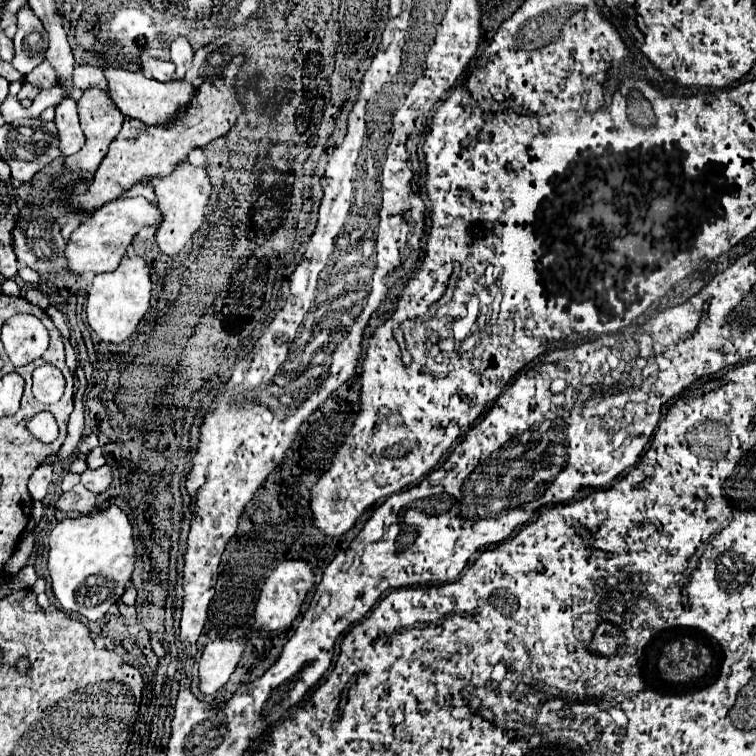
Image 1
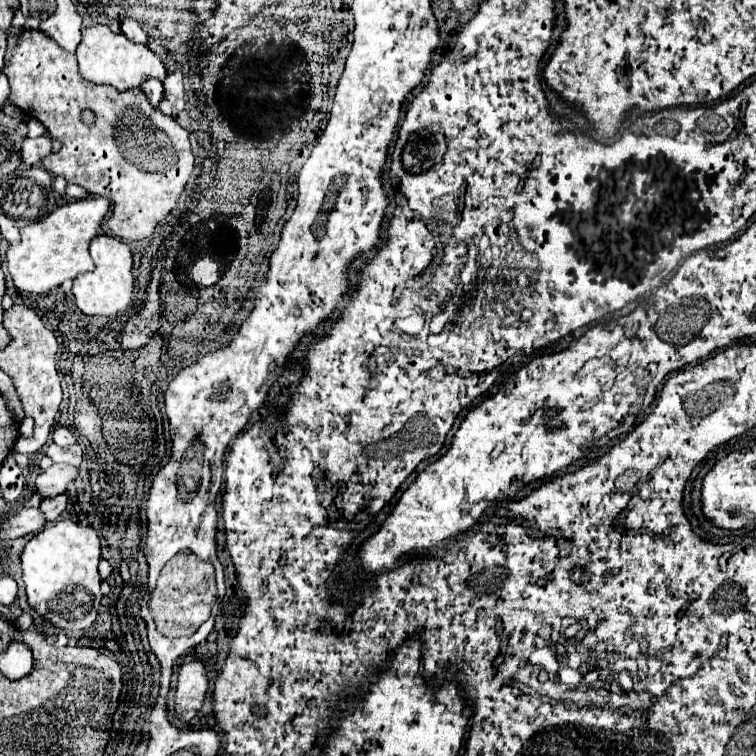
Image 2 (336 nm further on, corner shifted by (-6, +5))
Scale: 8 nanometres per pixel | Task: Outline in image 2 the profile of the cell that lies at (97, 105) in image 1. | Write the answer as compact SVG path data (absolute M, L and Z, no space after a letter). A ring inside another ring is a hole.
M27 30L27 32L21 34L19 44L17 44L17 48L15 48L15 54L13 54L11 62L3 68L3 72L7 74L9 84L11 84L9 104L17 106L19 110L23 110L23 112L25 112L27 116L31 116L31 118L41 120L43 126L47 128L47 132L51 134L51 138L61 142L61 148L59 148L58 152L51 153L42 159L42 164L45 169L53 176L63 176L69 184L79 184L79 186L83 186L89 194L109 198L109 202L111 202L109 228L115 232L115 236L119 236L119 238L123 238L123 240L145 240L145 238L149 238L151 234L155 234L155 228L157 228L159 222L161 222L161 220L163 220L163 218L165 218L165 216L175 208L175 204L179 202L179 198L181 198L181 194L185 192L185 186L187 186L187 182L189 182L189 178L191 178L191 174L193 174L193 168L195 168L195 156L193 156L193 152L191 152L189 132L183 130L183 128L181 128L181 126L179 126L171 116L165 116L163 112L153 110L153 108L149 106L149 102L147 102L143 90L139 90L139 88L133 88L133 90L127 90L127 92L117 92L113 86L97 86L97 84L91 84L91 82L83 80L81 74L79 74L79 70L77 70L77 58L75 58L75 54L69 54L69 52L61 50L61 48L55 44L55 40L51 40L47 34L37 32L37 30ZM83 108L89 108L89 110L93 110L93 112L97 114L97 126L87 128L87 126L81 124L79 114L81 114Z

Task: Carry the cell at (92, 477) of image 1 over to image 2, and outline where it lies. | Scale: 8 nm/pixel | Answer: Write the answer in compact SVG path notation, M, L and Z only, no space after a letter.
M53 464L49 470L41 472L35 480L37 492L41 492L45 498L57 496L67 492L67 486L75 482L79 476L79 468L69 464Z

